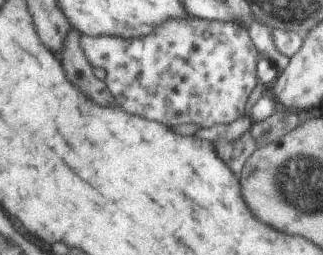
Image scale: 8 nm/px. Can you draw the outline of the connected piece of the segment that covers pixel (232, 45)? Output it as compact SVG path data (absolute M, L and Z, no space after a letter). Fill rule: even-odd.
M187 16L164 21L145 37L128 39L113 35L82 35L79 49L92 68L105 71L104 84L121 109L146 120L161 122L169 128L185 124L208 128L246 117L245 109L249 109L249 101L253 101L253 93L257 93L257 85L261 85L255 71L257 59L262 58L261 53L257 53L249 29L229 21Z

